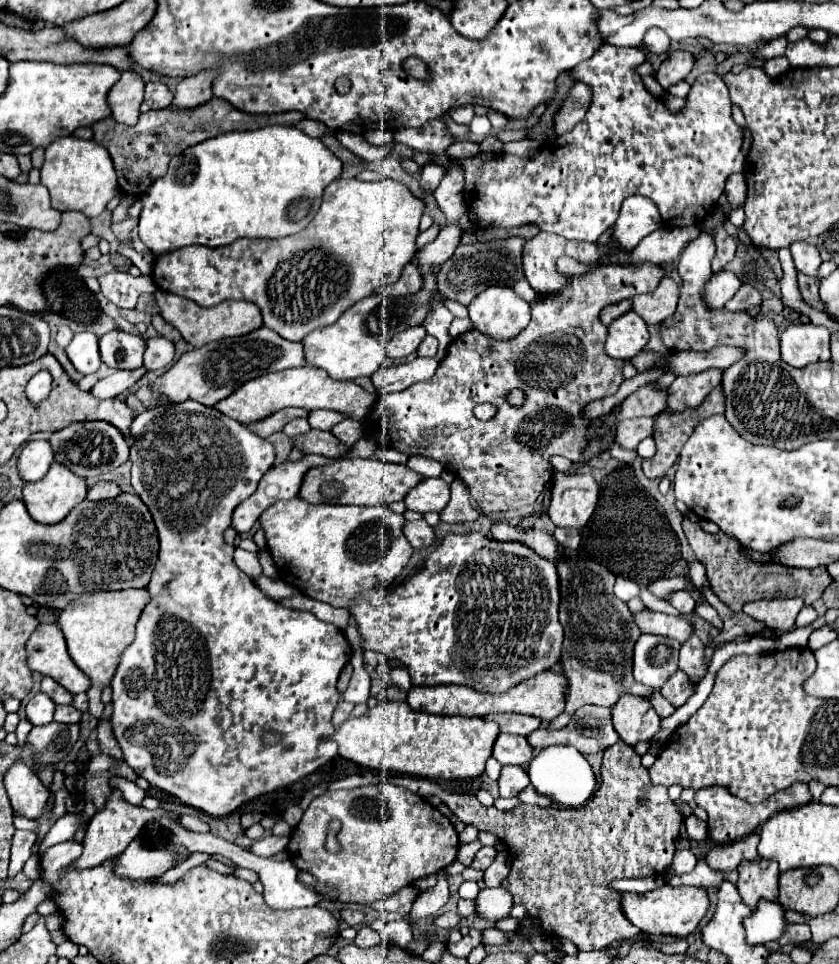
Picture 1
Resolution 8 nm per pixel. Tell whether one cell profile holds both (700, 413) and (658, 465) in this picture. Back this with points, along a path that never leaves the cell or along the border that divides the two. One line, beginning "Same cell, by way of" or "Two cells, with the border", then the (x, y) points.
Same cell, by way of (677, 432), (656, 466)

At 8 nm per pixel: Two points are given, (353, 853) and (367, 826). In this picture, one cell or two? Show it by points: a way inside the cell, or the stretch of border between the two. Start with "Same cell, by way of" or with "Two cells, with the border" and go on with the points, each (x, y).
Same cell, by way of (368, 840)

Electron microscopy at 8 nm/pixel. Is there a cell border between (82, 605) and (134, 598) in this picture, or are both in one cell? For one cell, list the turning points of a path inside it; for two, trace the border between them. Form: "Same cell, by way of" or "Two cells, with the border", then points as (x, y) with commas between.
Same cell, by way of (108, 604)

